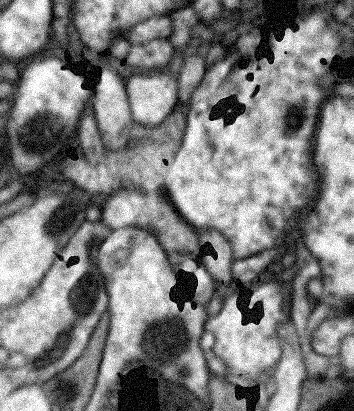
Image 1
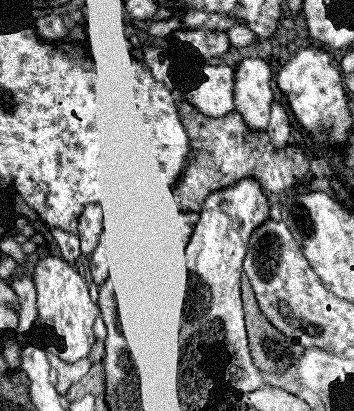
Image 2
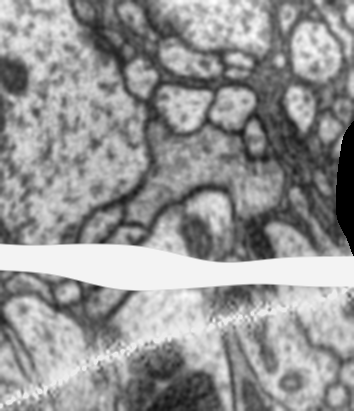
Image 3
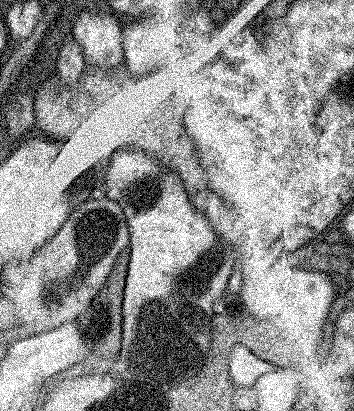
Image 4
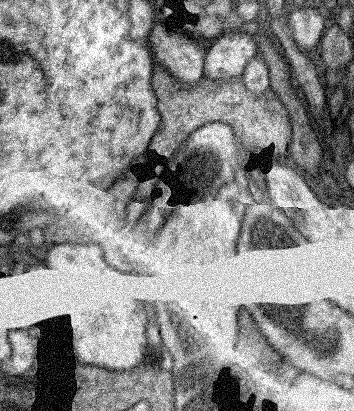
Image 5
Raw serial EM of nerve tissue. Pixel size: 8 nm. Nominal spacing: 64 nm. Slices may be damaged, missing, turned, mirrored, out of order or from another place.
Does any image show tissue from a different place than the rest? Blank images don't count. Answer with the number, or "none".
none

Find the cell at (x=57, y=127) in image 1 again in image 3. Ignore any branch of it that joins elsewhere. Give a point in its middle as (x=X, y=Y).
(x=300, y=105)

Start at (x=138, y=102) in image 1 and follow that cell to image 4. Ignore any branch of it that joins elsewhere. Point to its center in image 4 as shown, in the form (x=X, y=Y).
(x=148, y=42)

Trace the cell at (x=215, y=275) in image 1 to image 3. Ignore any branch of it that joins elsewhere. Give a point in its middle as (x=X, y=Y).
(x=99, y=227)

